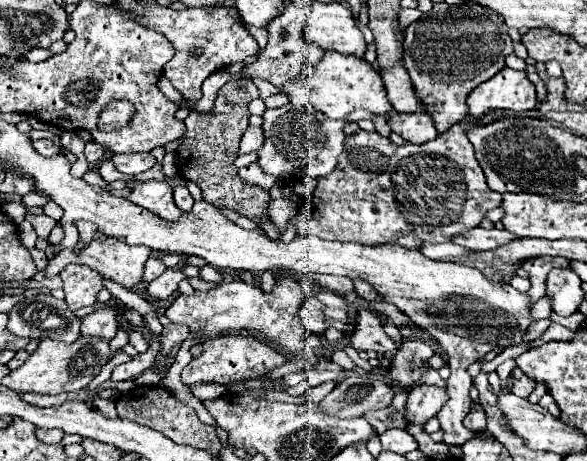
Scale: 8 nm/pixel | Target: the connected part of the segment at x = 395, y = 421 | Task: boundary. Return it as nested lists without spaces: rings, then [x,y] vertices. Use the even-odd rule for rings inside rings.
[[[385,407],[381,411],[373,411],[373,413],[365,413],[365,419],[373,425],[373,429],[381,435],[389,429],[395,429],[395,427],[401,427],[405,425],[405,421],[401,421],[401,413],[403,411],[393,411],[391,407]]]

